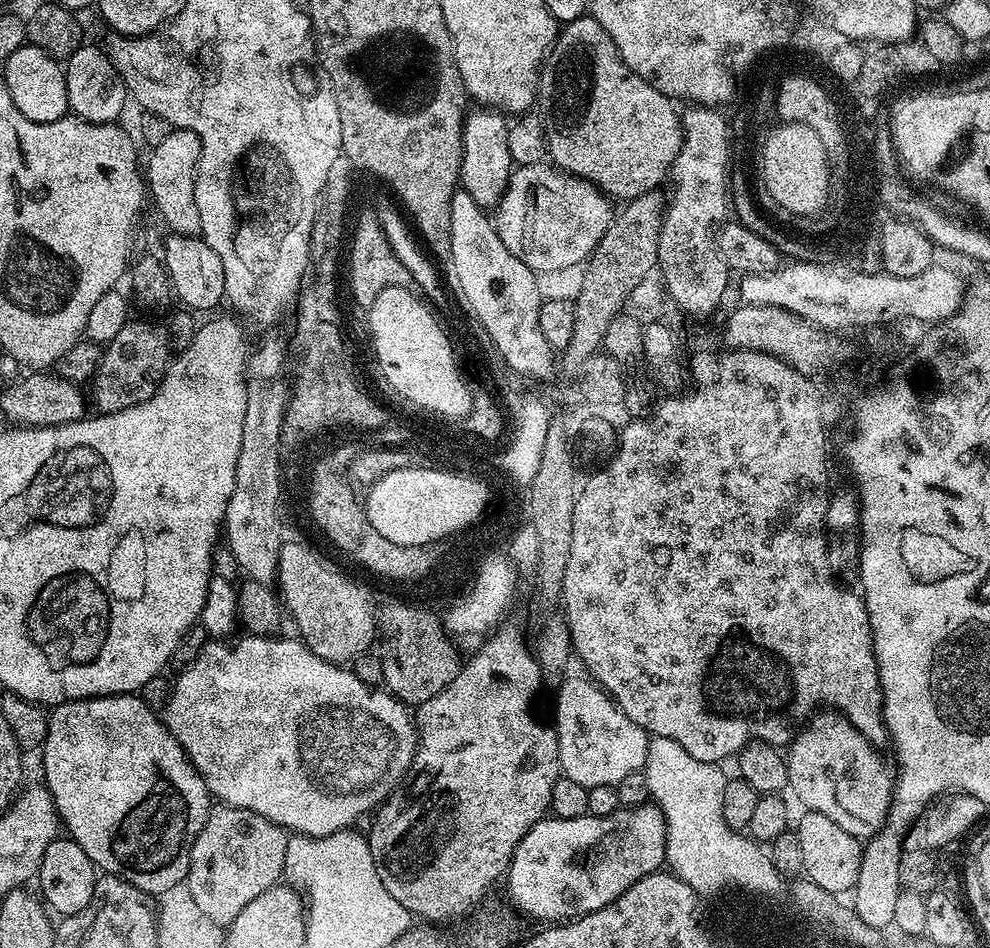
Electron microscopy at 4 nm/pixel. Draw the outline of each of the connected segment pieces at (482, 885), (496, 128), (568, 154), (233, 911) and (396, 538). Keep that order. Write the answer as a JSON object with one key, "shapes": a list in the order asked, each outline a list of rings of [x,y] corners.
{"shapes":[[[[505,622],[495,629],[483,641],[484,644],[472,657],[463,661],[460,673],[442,690],[442,694],[434,694],[426,703],[419,705],[414,712],[416,725],[416,757],[412,759],[410,775],[403,786],[375,809],[371,817],[372,829],[366,832],[370,854],[374,858],[374,870],[378,870],[378,878],[382,878],[382,886],[402,902],[402,906],[413,917],[424,922],[441,922],[440,920],[460,920],[468,911],[475,909],[481,903],[480,899],[488,892],[488,887],[496,879],[503,877],[508,870],[508,863],[512,861],[514,850],[518,842],[522,842],[524,835],[539,822],[545,819],[551,802],[551,790],[557,779],[562,776],[560,771],[560,755],[558,754],[558,738],[556,729],[540,717],[536,703],[540,700],[540,667],[541,661],[534,655],[533,649],[528,649],[524,641],[524,632],[516,624]]],[[[480,106],[477,109],[477,112],[469,111],[464,118],[459,183],[462,190],[470,194],[474,202],[478,202],[478,206],[492,210],[499,204],[500,195],[506,190],[508,179],[512,177],[514,171],[508,141],[509,121],[499,111],[487,106]]],[[[591,14],[579,16],[574,22],[563,25],[559,29],[556,43],[548,49],[548,55],[544,57],[544,63],[540,65],[538,112],[544,118],[546,142],[548,143],[547,159],[555,167],[561,168],[562,171],[571,172],[573,176],[580,176],[582,179],[588,180],[595,188],[600,189],[601,192],[607,194],[616,202],[633,200],[642,194],[659,189],[661,187],[660,183],[663,180],[665,183],[666,177],[672,171],[672,163],[678,158],[679,151],[682,150],[684,140],[682,116],[678,108],[676,112],[675,107],[677,108],[677,105],[671,96],[654,90],[654,86],[650,86],[642,78],[638,78],[638,74],[634,74],[634,70],[630,70],[624,65],[622,58],[618,54],[618,50],[614,46],[614,42],[610,38],[610,34],[606,34],[606,30],[602,30],[600,23]]],[[[217,803],[196,836],[188,863],[186,883],[202,914],[219,926],[230,925],[242,914],[246,902],[254,902],[258,894],[281,883],[288,837],[285,829],[262,818],[262,814]]],[[[395,469],[381,476],[367,489],[367,494],[366,511],[374,530],[378,530],[382,538],[390,538],[390,542],[398,542],[398,546],[422,546],[428,545],[434,539],[455,537],[464,527],[475,525],[480,520],[477,512],[480,511],[481,504],[484,504],[482,490],[478,486],[440,472],[404,472],[402,469]]]]}

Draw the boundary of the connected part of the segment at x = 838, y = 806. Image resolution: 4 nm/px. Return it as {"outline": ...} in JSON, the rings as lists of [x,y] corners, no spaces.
{"outline":[[[835,710],[825,711],[825,716],[816,714],[799,729],[800,733],[790,740],[792,749],[786,752],[788,762],[788,788],[805,805],[809,812],[826,814],[830,822],[838,822],[846,834],[864,842],[876,835],[888,816],[888,806],[892,802],[893,777],[884,769],[884,764],[876,754],[877,749],[845,717]]]}

